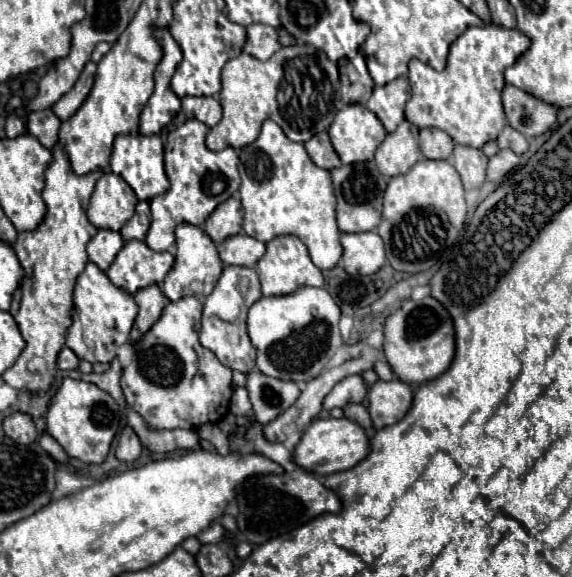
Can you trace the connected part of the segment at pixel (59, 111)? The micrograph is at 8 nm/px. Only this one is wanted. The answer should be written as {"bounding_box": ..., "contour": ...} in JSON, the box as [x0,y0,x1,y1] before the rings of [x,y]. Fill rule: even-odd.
{"bounding_box":[53,60,97,122],"contour":[[[89,60],[87,66],[83,68],[79,80],[75,82],[75,86],[73,86],[57,104],[53,104],[53,110],[55,110],[55,114],[57,114],[59,120],[65,122],[65,120],[69,120],[69,118],[79,110],[79,106],[83,104],[83,100],[87,98],[87,94],[89,94],[91,88],[93,88],[95,70],[97,70],[97,64]]]}

